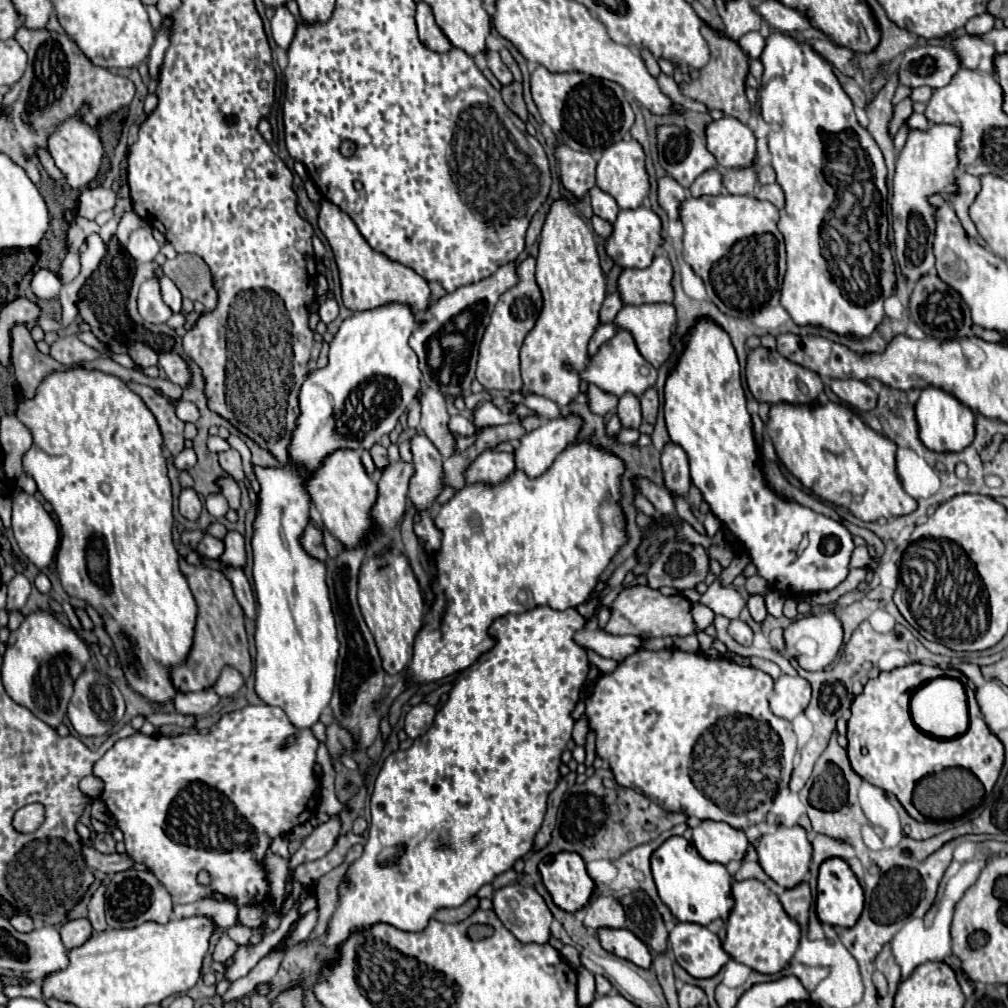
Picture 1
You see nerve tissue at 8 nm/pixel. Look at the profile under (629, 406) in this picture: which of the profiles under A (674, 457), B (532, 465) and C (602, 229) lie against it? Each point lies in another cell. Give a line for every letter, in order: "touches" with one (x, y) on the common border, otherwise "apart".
A: apart
B: apart
C: apart

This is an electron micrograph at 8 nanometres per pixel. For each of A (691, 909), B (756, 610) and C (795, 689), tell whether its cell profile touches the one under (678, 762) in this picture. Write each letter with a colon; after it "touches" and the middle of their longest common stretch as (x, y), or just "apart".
A: apart
B: apart
C: touches (771, 708)

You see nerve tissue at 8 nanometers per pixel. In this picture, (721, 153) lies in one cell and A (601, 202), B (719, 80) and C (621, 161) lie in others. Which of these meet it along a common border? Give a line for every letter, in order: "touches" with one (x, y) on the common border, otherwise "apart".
A: apart
B: touches (736, 118)
C: apart

